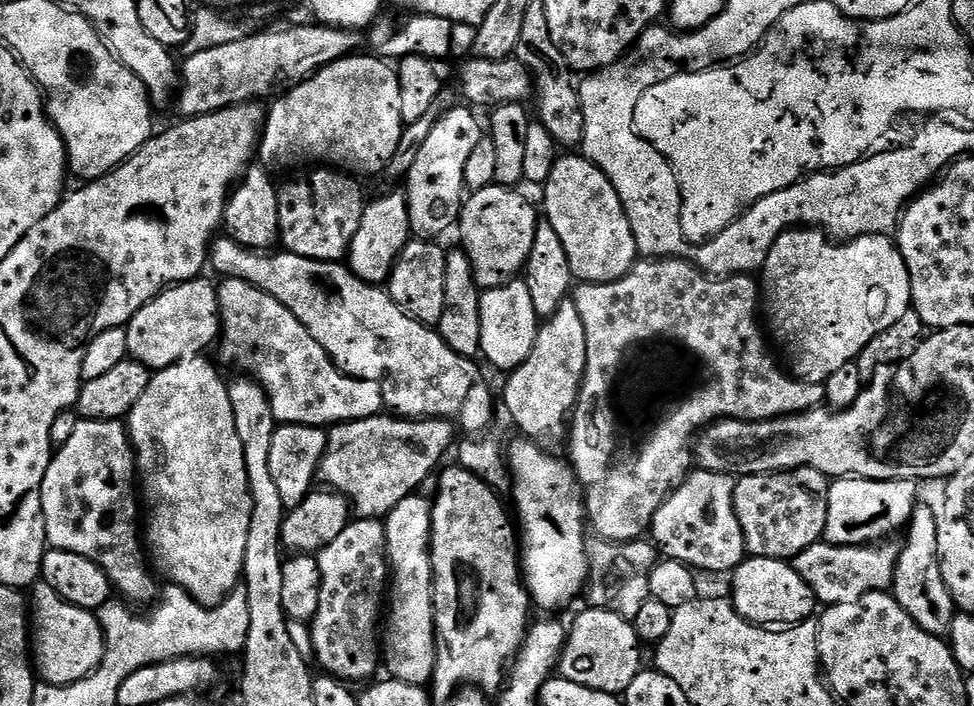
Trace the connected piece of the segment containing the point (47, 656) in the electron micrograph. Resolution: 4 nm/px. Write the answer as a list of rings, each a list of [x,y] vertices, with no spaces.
[[[37,582],[30,589],[30,656],[43,683],[66,686],[86,678],[102,662],[104,631],[99,615],[67,604],[54,586]]]

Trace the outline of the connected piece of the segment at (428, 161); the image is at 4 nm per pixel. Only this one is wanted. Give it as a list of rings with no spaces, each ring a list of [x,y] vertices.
[[[457,106],[450,109],[430,130],[430,138],[422,142],[414,166],[410,166],[406,177],[406,195],[412,236],[421,240],[440,238],[448,227],[455,225],[460,218],[460,209],[466,199],[464,171],[466,158],[474,151],[474,146],[482,139],[480,124],[476,121],[473,109],[468,106]]]

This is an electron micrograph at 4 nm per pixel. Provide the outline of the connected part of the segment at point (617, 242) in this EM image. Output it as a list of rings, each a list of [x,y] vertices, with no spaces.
[[[564,154],[554,162],[554,170],[550,170],[550,178],[543,184],[543,215],[554,226],[558,238],[562,238],[562,247],[566,250],[566,258],[570,258],[570,270],[577,281],[585,284],[609,284],[626,275],[638,263],[638,253],[634,242],[634,230],[630,230],[630,222],[626,218],[626,210],[618,198],[618,190],[602,174],[594,162],[590,162],[582,154]]]

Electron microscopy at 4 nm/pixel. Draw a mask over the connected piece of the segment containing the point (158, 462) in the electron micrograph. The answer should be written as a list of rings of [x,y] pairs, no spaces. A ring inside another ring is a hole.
[[[203,355],[191,356],[174,366],[159,369],[146,394],[138,398],[134,410],[128,413],[126,427],[132,451],[136,453],[142,500],[148,503],[146,548],[151,563],[168,584],[178,585],[204,607],[213,608],[241,583],[252,495],[246,478],[246,458],[242,458],[242,442],[238,442],[238,430],[234,426],[228,384],[220,377],[221,369],[204,359]]]

